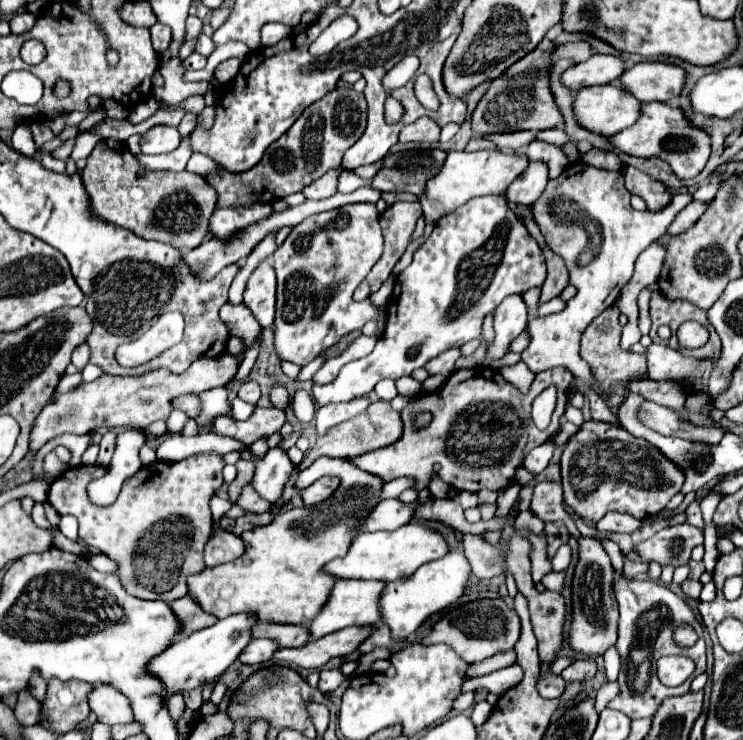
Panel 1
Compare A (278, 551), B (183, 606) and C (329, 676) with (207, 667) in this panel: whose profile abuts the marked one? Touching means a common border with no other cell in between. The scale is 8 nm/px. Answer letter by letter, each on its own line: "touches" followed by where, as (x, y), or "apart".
A: touches (240, 612)
B: touches (197, 630)
C: apart

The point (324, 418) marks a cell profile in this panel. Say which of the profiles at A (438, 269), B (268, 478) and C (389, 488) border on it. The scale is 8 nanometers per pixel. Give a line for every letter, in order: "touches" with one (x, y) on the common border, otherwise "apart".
A: touches (346, 401)
B: apart
C: apart

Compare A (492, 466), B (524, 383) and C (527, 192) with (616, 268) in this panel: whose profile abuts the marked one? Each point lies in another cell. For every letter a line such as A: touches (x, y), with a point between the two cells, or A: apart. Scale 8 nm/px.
A: touches (557, 366)
B: touches (528, 366)
C: touches (541, 192)

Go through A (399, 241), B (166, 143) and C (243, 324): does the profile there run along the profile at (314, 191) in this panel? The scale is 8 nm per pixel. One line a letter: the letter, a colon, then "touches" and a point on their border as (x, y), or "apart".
A: apart
B: apart
C: apart

